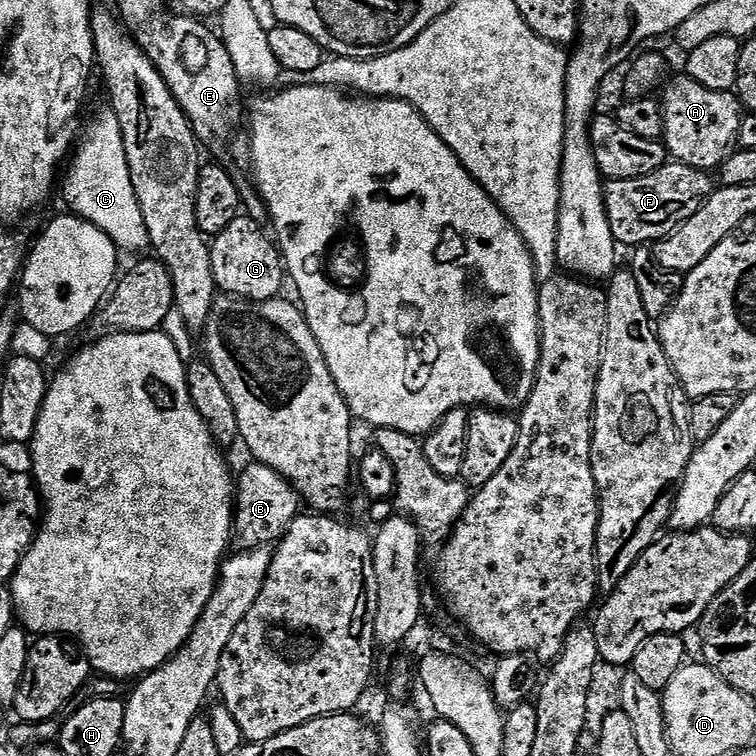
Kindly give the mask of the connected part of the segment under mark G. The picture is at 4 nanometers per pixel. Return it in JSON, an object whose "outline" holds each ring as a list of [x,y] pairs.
{"outline":[[[241,214],[211,241],[214,282],[221,293],[254,302],[275,300],[281,295],[284,280],[286,284],[284,262],[273,237],[260,228],[257,221]]]}

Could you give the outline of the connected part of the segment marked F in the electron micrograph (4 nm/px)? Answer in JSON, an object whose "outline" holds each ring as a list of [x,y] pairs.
{"outline":[[[669,162],[642,178],[609,180],[604,186],[604,205],[617,245],[648,246],[668,236],[693,216],[714,190],[714,180],[703,168]]]}

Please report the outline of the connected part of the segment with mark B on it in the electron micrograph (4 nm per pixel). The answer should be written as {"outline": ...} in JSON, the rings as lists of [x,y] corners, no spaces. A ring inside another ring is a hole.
{"outline":[[[248,462],[234,480],[234,544],[237,549],[275,545],[297,516],[301,515],[302,501],[292,484],[270,466]]]}

